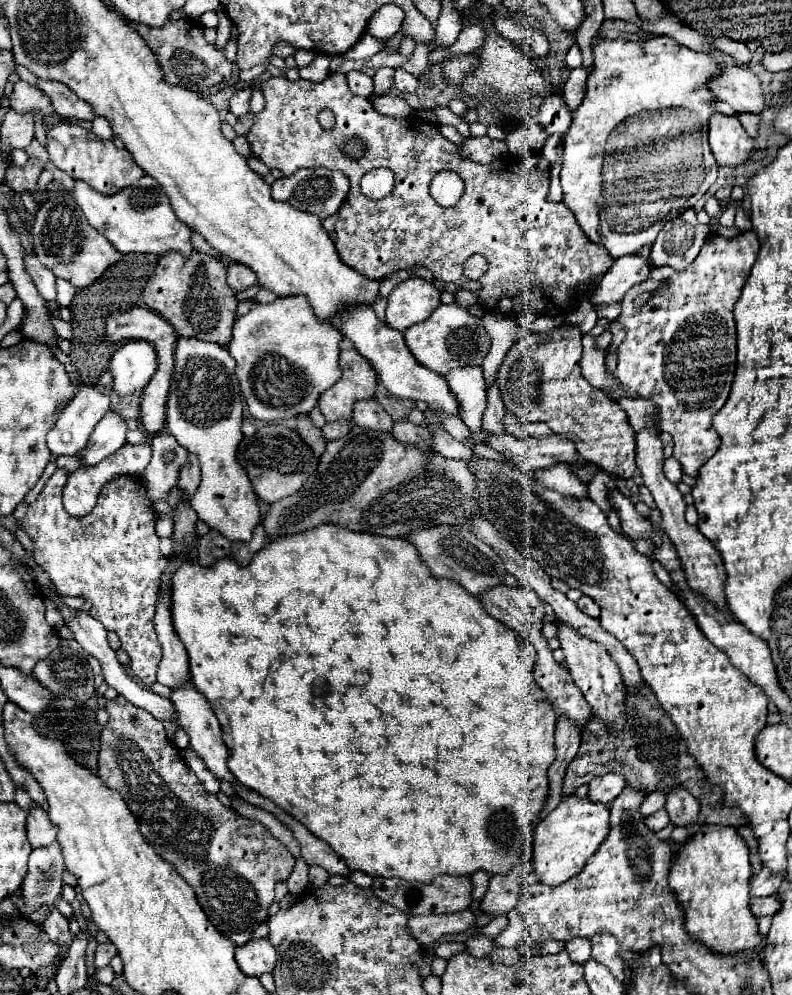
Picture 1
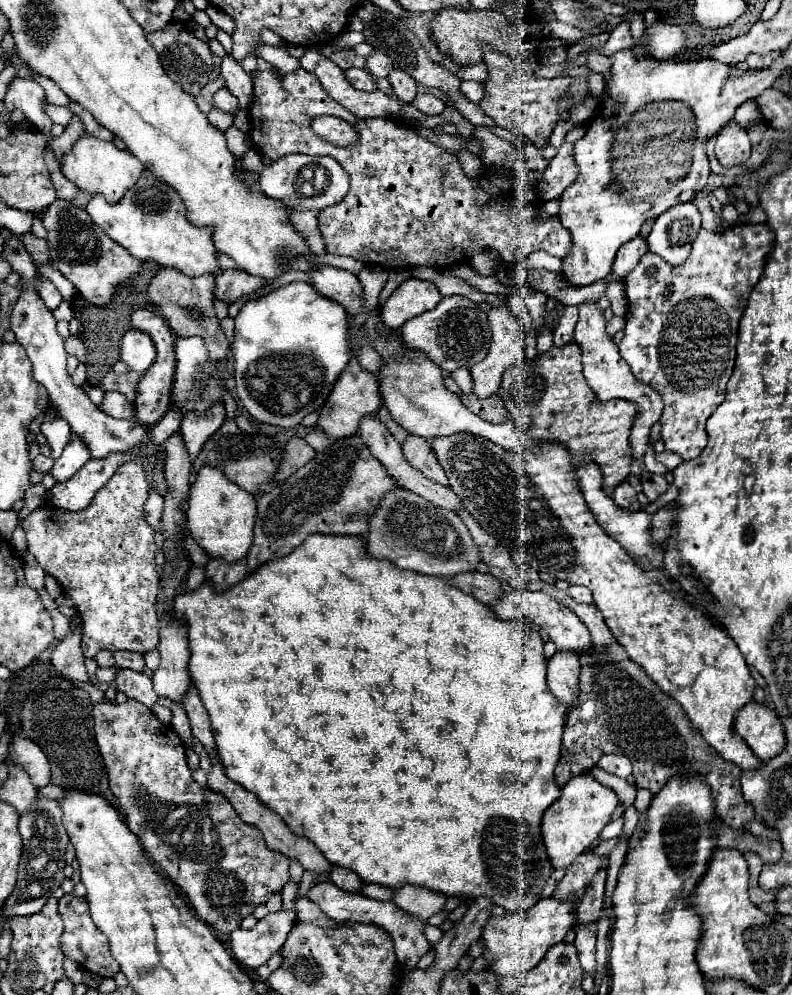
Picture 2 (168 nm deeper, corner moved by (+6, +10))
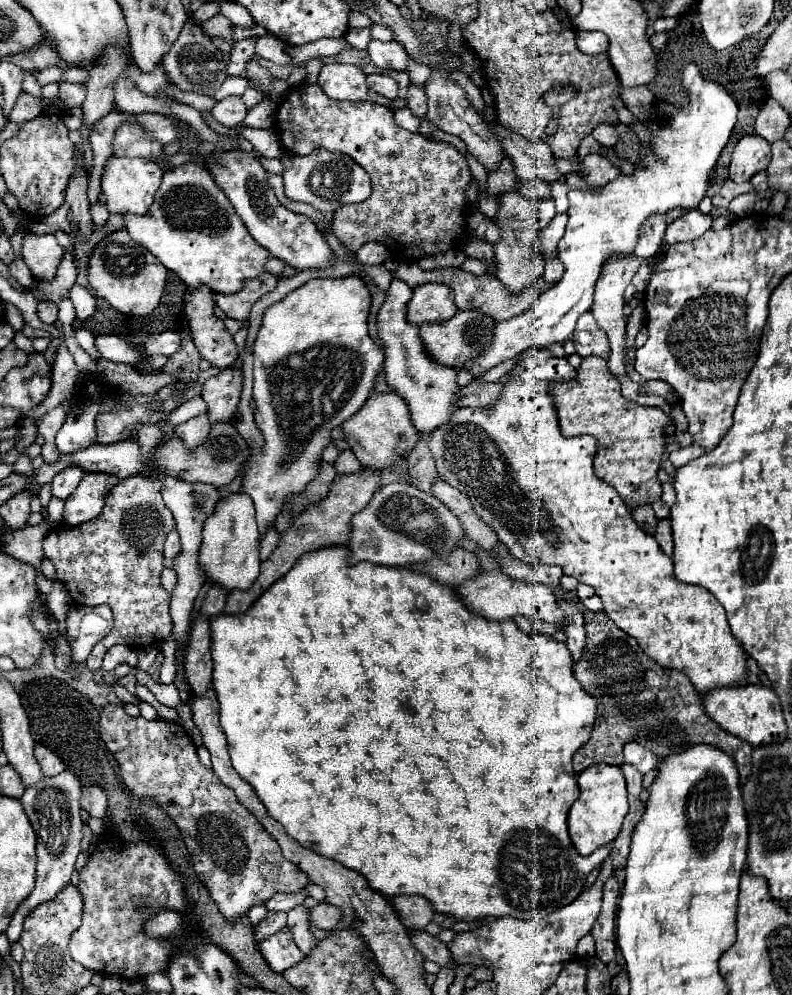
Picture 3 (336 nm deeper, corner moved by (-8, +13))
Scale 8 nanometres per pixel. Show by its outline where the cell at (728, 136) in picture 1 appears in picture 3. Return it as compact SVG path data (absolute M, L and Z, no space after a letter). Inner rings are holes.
M758 134L742 136L732 152L730 162L730 178L734 182L746 182L752 174L766 170L770 162L770 142L766 142Z

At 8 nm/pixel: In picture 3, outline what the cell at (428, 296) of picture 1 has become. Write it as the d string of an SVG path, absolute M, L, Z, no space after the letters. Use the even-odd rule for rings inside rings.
M426 282L426 286L416 286L406 308L406 320L412 324L422 322L442 322L456 314L454 292L448 286L438 286Z

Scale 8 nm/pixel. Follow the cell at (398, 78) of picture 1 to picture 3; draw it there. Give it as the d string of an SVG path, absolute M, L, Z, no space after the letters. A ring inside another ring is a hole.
M416 84L408 86L408 108L420 118L426 116L426 92L424 92L424 86L416 86Z

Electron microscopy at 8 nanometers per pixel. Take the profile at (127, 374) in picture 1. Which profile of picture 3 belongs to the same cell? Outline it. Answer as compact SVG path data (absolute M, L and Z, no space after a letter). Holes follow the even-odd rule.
M160 332L160 334L146 334L142 342L144 356L172 356L180 348L178 332Z

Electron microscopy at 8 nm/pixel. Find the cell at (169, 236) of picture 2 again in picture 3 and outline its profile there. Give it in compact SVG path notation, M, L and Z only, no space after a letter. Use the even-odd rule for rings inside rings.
M190 162L166 170L146 216L126 214L124 226L134 242L148 248L190 288L206 284L214 292L238 292L246 278L264 272L264 262L270 258L270 252L254 242L214 178Z

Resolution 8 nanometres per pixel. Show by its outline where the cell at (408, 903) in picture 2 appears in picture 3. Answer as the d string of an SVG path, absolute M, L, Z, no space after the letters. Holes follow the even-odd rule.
M418 894L396 896L392 898L392 904L408 928L426 928L426 924L430 924L434 918L434 906L430 906L430 902Z

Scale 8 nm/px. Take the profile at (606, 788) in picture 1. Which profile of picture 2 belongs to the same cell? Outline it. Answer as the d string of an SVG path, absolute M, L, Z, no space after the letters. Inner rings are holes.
M612 753L610 755L604 755L598 761L598 767L602 767L608 773L614 773L618 777L628 777L632 773L632 763L624 755L612 755Z

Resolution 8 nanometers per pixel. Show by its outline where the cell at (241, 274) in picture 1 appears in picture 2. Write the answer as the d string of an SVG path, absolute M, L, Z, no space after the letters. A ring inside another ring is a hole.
M226 269L220 277L216 277L214 295L216 295L216 299L230 305L240 297L262 291L264 285L266 285L266 281L262 277L256 277L256 275L238 271L238 269Z

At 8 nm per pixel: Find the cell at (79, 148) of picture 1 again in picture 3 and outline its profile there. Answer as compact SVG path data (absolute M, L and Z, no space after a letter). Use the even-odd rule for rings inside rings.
M110 156L102 168L102 198L110 212L118 214L146 214L154 200L154 194L162 180L162 168L158 162L146 162L144 158L118 158Z

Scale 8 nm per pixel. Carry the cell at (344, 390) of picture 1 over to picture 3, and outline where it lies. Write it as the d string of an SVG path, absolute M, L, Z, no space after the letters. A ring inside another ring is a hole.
M382 392L382 394L370 394L362 410L358 410L352 418L348 418L342 424L344 440L348 442L350 450L356 454L356 458L370 468L388 470L396 458L406 458L406 452L414 448L418 440L418 430L414 430L410 420L410 410L406 402L398 394Z

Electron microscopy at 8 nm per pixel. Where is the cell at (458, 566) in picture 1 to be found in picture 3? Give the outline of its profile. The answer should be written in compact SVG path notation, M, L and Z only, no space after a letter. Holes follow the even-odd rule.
M402 482L388 484L374 494L370 504L352 518L352 538L350 546L350 562L374 562L382 566L412 566L414 562L426 562L426 558L434 558L434 554L450 554L450 550L460 548L460 540L466 536L462 530L462 522L456 514L440 502L436 496L418 490L416 486L408 486Z

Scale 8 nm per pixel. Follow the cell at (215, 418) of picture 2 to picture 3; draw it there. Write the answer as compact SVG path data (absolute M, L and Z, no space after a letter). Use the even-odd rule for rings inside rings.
M226 368L222 374L208 378L202 384L202 398L208 406L208 418L212 422L230 422L242 394L242 372Z

